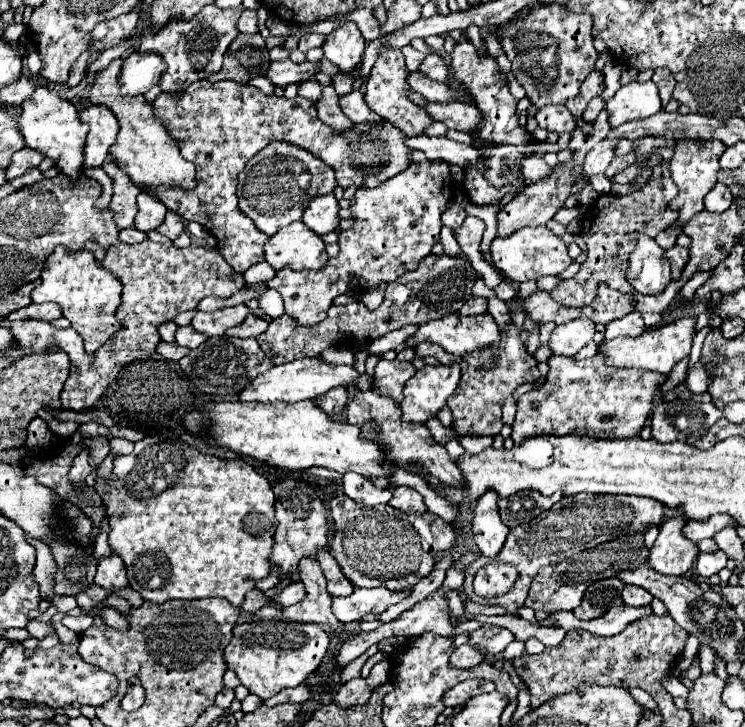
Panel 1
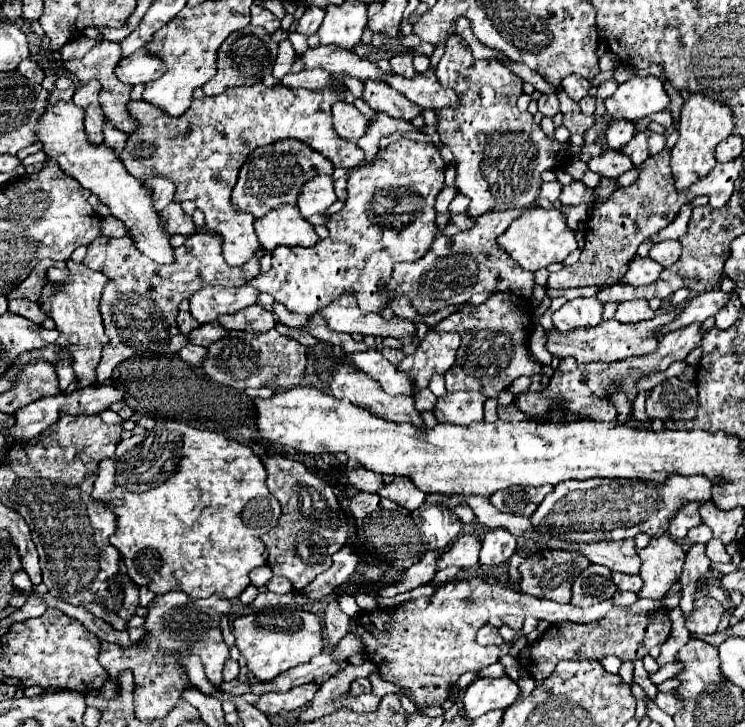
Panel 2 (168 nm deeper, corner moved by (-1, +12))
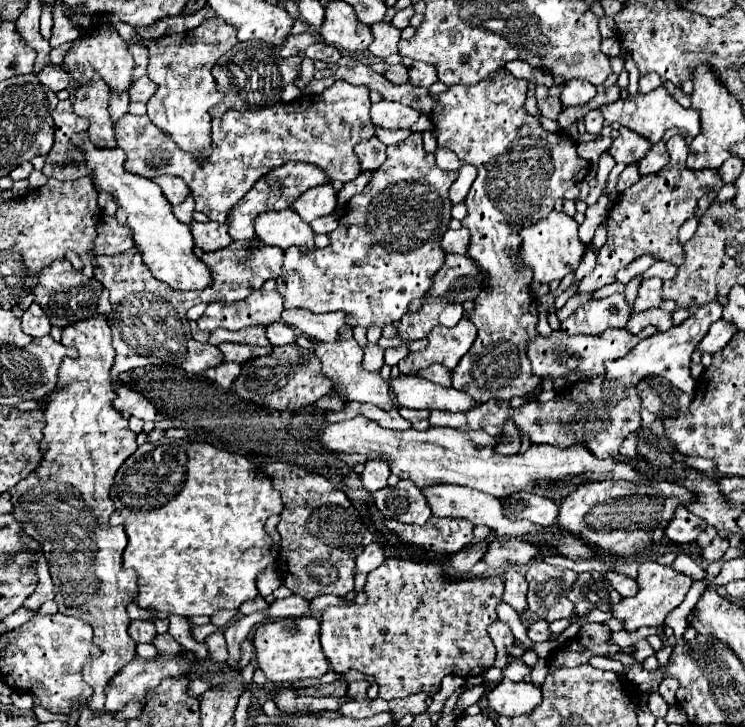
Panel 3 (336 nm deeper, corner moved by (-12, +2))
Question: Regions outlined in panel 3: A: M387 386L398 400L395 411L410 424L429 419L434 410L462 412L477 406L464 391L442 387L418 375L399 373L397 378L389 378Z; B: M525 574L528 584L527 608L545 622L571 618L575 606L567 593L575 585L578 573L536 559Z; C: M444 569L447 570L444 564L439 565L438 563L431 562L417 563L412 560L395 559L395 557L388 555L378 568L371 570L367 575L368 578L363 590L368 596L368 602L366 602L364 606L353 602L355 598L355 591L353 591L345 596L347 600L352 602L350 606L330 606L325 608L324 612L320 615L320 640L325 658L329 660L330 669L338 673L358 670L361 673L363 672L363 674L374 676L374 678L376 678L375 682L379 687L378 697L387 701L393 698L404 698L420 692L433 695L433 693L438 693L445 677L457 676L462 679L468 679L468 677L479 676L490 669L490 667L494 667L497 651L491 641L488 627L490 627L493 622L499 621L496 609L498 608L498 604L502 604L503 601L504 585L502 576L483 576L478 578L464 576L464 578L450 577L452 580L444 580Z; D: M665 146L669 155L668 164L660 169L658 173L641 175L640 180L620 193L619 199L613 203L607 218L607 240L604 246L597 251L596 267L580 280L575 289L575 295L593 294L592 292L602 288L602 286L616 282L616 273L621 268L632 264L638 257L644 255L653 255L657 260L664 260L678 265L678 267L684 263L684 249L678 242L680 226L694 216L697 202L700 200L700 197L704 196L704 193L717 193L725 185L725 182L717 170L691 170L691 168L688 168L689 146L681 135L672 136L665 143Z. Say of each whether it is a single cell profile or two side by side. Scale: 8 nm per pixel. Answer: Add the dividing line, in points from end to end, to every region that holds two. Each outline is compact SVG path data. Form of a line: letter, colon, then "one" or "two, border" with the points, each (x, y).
A: two, border (399, 406), (404, 405), (414, 409), (426, 408), (430, 411)
B: one
C: one
D: one

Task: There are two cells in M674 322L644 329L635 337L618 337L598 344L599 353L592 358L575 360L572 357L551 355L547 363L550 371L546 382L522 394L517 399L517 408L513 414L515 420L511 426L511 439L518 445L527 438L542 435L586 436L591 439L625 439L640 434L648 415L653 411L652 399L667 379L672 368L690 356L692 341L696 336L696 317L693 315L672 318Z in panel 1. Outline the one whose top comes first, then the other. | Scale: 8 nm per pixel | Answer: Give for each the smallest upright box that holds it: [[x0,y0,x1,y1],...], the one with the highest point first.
[[598,315,696,377],[511,353,667,445]]

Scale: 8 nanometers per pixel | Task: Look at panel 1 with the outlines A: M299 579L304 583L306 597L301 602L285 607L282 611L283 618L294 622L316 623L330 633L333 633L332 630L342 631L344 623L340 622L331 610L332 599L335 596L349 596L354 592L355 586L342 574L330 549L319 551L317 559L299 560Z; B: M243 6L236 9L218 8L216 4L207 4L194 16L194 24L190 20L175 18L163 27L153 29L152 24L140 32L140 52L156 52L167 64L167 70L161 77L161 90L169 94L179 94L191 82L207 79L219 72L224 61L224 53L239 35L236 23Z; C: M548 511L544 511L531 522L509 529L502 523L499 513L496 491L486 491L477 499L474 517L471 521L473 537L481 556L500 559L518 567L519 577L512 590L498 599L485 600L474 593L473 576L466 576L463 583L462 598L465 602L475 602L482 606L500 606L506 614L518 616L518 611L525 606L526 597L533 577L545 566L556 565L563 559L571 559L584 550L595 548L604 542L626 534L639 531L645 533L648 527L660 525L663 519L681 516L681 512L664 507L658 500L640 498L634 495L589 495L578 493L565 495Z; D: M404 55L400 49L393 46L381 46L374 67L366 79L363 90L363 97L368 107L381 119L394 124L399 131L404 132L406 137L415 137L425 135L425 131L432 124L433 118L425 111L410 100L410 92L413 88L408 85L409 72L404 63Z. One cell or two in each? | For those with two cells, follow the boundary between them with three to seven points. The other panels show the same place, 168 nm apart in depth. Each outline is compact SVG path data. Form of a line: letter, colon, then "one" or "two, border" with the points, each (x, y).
A: two, border (318, 559), (319, 567), (325, 577), (327, 592), (332, 597)
B: one
C: two, border (509, 529), (496, 554), (497, 556)
D: one

